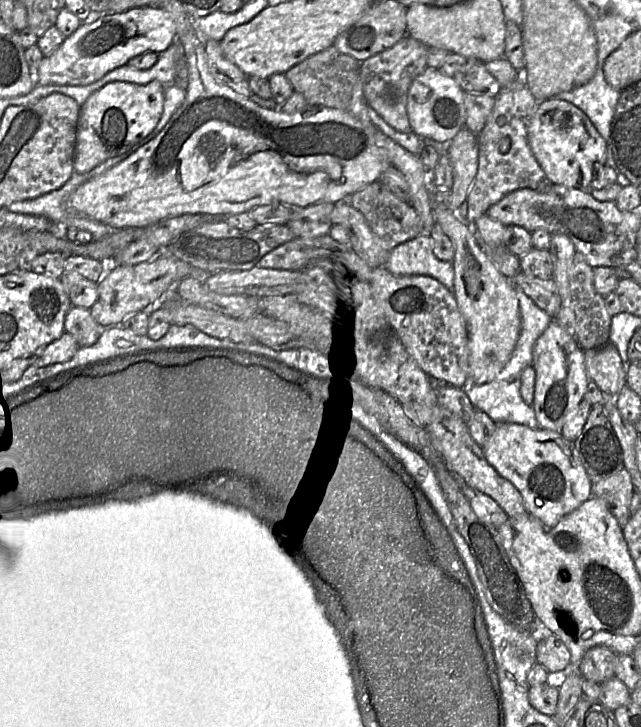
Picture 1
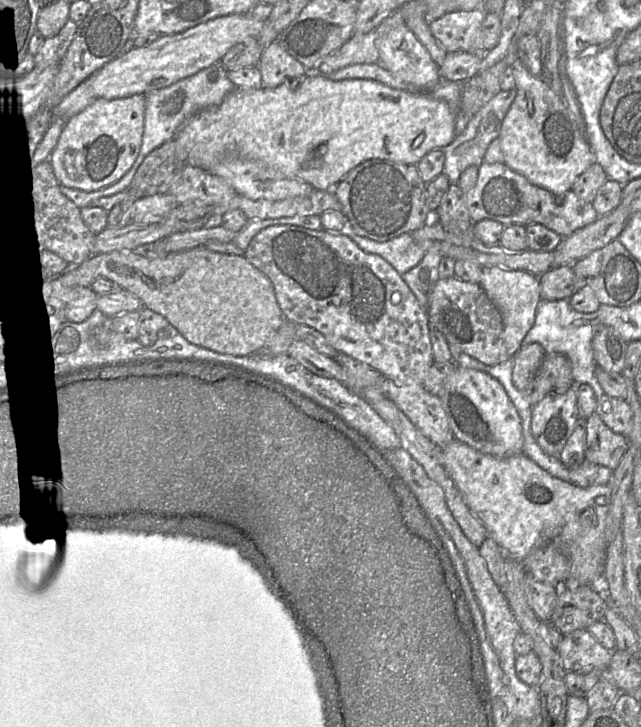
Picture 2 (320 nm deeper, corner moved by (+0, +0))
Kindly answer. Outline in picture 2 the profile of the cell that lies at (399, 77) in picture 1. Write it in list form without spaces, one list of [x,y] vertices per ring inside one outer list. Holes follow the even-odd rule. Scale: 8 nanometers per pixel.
[[[481,8],[453,11],[428,24],[435,39],[447,52],[473,52],[474,34],[486,13]]]

